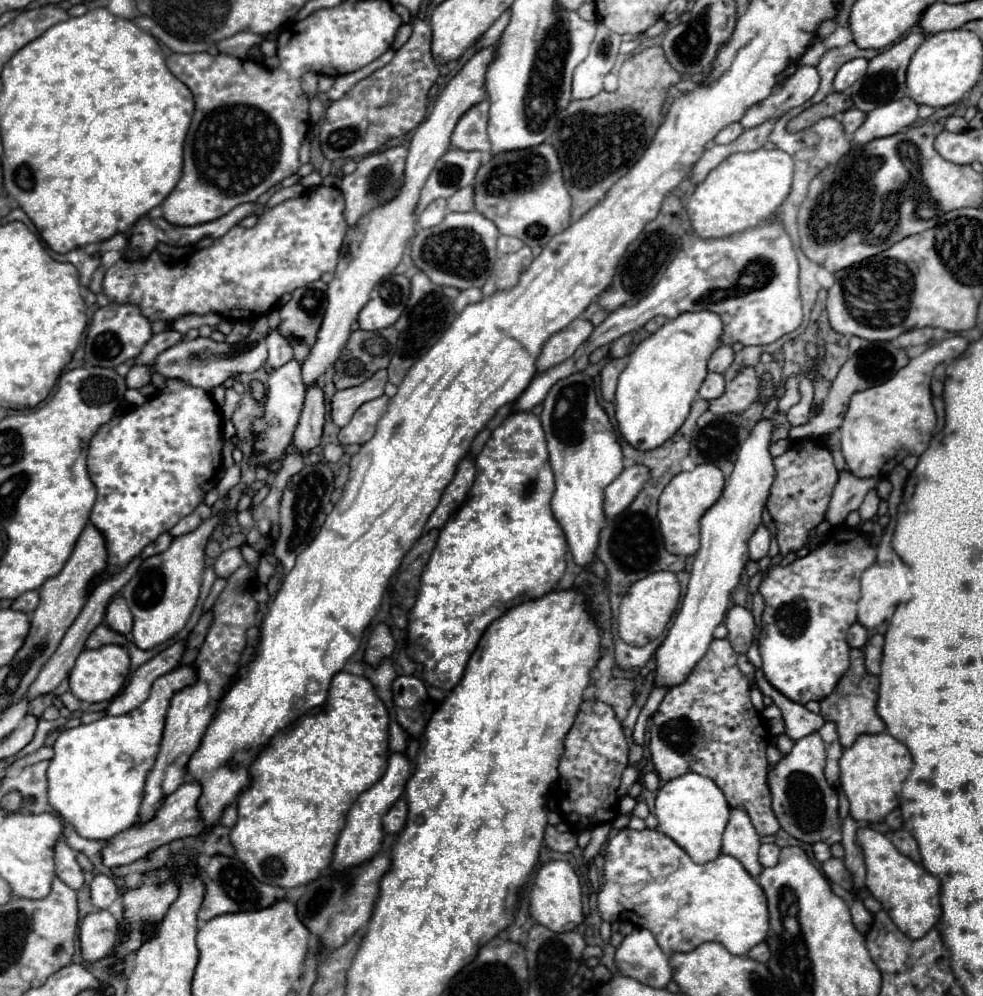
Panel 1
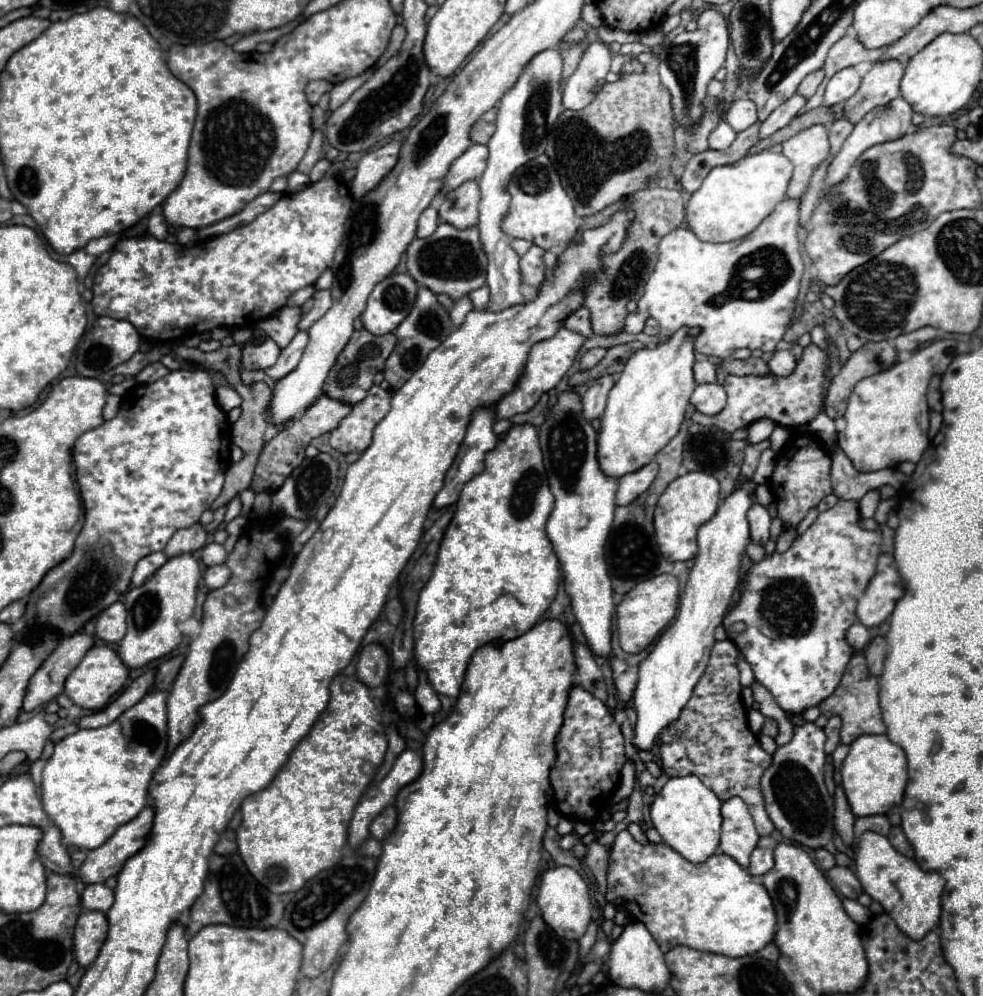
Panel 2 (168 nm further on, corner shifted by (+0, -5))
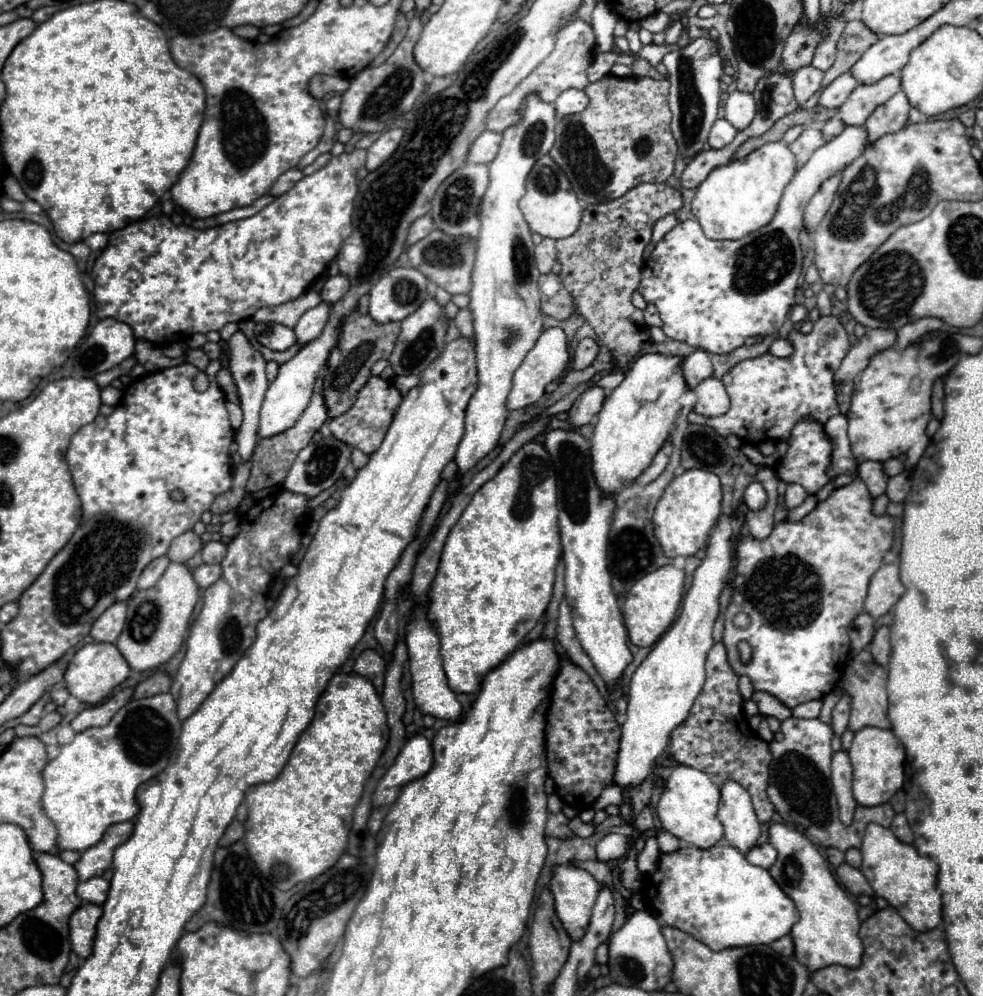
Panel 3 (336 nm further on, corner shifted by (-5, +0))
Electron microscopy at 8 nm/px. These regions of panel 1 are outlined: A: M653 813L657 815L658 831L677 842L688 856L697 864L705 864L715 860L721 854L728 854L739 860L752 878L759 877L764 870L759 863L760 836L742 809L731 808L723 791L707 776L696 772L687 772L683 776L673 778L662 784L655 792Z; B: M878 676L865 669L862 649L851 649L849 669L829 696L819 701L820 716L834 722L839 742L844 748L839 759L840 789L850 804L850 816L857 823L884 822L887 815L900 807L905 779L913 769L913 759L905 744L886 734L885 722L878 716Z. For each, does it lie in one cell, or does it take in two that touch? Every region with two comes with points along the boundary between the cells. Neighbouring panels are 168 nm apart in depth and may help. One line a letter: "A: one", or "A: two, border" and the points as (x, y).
A: two, border (732, 809), (722, 834), (720, 848), (722, 853)
B: two, border (885, 731), (863, 733), (849, 747), (844, 749)

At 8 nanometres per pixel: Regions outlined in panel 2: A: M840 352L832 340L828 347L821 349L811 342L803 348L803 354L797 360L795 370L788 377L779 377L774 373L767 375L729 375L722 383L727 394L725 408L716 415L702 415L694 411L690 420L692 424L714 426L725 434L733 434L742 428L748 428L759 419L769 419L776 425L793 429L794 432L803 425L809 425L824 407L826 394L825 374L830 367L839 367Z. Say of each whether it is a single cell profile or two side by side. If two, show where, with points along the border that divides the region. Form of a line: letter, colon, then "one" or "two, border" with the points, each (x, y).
A: one

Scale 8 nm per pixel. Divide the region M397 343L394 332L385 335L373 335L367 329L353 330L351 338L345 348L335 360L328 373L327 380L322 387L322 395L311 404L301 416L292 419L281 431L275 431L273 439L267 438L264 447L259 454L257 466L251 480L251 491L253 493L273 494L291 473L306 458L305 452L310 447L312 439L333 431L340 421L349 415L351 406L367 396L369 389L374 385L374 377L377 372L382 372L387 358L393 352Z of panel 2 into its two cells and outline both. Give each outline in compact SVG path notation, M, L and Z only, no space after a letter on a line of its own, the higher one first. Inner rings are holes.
M367 329L353 330L351 338L345 348L335 360L335 363L328 373L327 380L322 387L322 394L335 401L346 402L346 405L356 405L367 396L369 389L374 385L374 377L377 372L382 372L387 358L393 352L397 343L394 332L385 335L373 335Z
M322 394L303 411L301 416L292 419L286 427L282 427L281 431L275 431L275 437L271 441L270 438L266 439L266 443L264 443L259 454L253 480L251 480L251 491L256 494L275 493L283 485L285 479L291 475L293 469L306 458L305 449L310 447L311 440L333 431L340 421L349 415L349 412L351 412L351 405L346 405L346 402L335 401Z

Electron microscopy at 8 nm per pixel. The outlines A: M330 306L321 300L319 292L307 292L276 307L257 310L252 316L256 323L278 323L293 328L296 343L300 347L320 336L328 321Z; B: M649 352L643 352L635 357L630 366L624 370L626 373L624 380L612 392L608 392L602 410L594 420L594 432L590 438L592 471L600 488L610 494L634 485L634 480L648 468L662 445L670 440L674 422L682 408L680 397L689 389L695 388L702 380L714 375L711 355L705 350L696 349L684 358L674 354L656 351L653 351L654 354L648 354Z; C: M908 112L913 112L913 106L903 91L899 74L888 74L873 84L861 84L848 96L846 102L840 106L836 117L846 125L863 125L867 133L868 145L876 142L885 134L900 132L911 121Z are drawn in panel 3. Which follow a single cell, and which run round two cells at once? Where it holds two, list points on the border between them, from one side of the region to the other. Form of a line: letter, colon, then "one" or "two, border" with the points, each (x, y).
A: two, border (321, 302), (311, 307), (296, 322), (293, 328)
B: two, border (683, 358), (681, 362), (682, 374), (689, 388)
C: two, border (900, 91), (898, 90), (878, 105), (867, 116), (863, 124)

